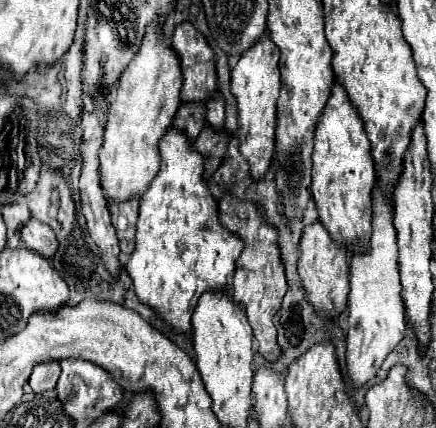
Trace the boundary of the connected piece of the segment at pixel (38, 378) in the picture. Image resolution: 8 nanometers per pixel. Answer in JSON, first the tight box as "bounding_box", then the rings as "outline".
{"bounding_box":[29,362,59,394],"outline":[[[43,362],[37,364],[29,376],[29,386],[33,388],[35,394],[41,394],[45,390],[53,390],[57,384],[57,376],[59,376],[59,362]]]}

